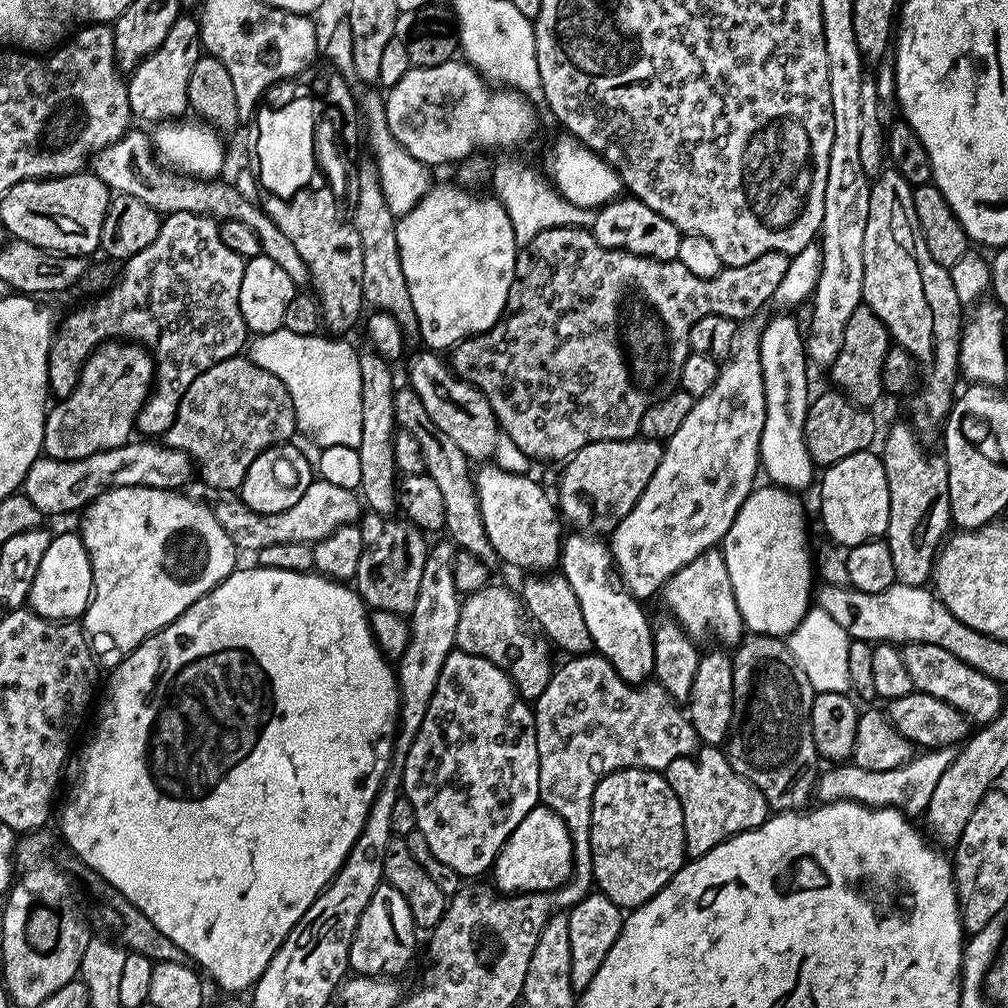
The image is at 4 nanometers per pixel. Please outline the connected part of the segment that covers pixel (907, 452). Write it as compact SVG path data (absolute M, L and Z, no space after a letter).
M911 423L908 424L894 425L884 440L882 459L886 470L886 486L890 490L886 539L894 561L896 583L922 588L931 581L936 554L950 532L950 486L943 455L931 456L920 445L916 437L917 429Z

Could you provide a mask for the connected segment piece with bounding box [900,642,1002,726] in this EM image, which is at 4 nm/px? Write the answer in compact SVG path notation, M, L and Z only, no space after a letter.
M918 642L903 645L900 653L902 663L906 665L906 671L910 673L910 682L915 691L930 694L930 698L942 698L942 702L950 702L950 706L963 712L976 726L991 723L1000 713L1001 685L986 674L974 670L974 666L962 662L962 658L954 658L950 650L942 650L942 646L930 646L926 642Z

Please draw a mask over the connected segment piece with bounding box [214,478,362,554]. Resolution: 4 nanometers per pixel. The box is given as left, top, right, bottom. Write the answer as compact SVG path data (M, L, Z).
M316 478L310 486L306 486L306 494L302 494L302 498L298 498L298 502L290 506L290 510L282 510L278 514L258 514L239 498L222 501L220 505L215 505L214 511L218 522L222 522L222 530L230 534L241 553L258 554L266 546L278 546L278 542L317 544L331 532L337 532L343 524L357 523L362 516L360 508L362 509L362 500L355 491Z

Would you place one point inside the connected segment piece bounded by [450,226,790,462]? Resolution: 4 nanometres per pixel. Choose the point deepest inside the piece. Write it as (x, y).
(591, 336)

